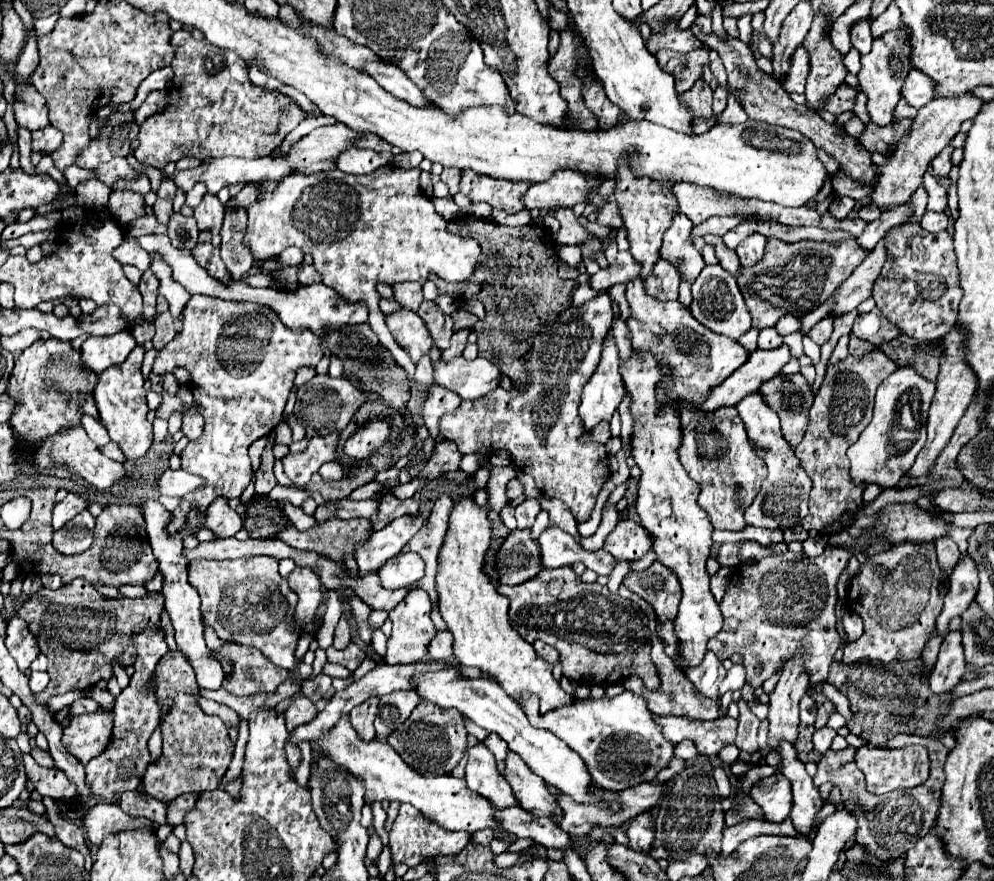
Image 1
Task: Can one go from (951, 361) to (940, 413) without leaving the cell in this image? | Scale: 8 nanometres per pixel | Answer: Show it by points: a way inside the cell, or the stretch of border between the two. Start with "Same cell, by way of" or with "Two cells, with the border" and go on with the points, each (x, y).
Same cell, by way of (944, 387)

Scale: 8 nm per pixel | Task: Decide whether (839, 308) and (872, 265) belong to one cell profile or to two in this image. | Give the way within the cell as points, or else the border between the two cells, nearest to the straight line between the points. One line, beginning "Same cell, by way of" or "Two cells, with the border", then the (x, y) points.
Same cell, by way of (841, 299)

